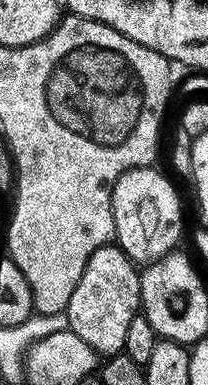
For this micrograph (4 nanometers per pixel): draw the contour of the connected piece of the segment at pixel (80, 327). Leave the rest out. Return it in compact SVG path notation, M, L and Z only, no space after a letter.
M110 243L95 251L87 261L83 275L76 284L75 292L71 295L71 303L67 303L65 313L69 320L70 331L84 339L98 355L120 354L129 341L129 328L133 320L139 317L141 309L141 276L136 264L116 244Z

